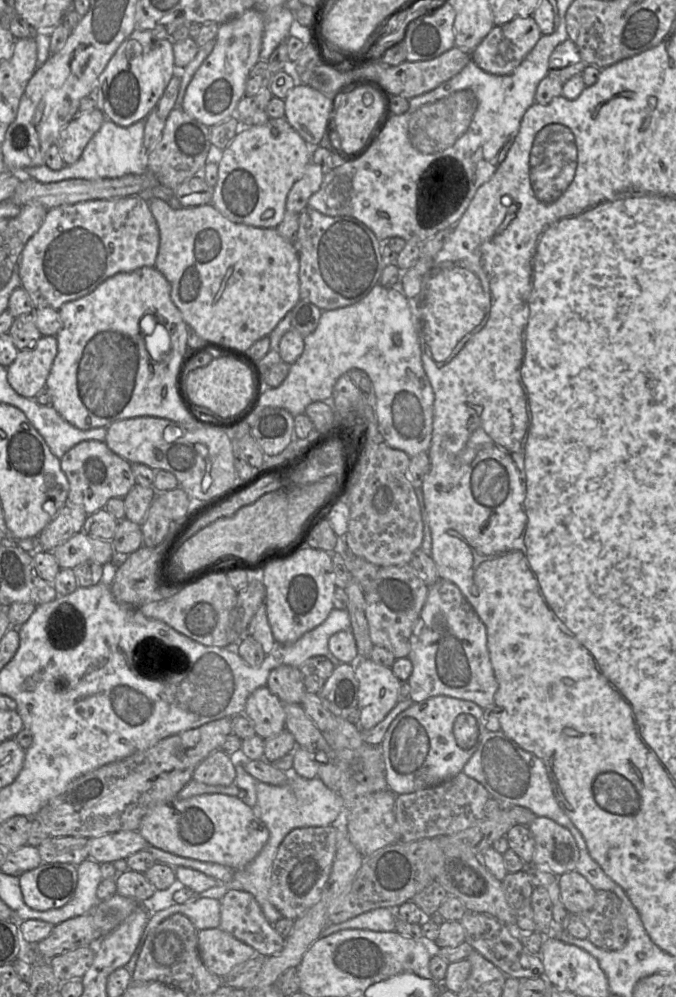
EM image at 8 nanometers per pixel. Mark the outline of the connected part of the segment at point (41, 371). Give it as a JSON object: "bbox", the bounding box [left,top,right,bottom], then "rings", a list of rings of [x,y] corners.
{"bbox":[7,335,57,399],"rings":[[[42,335],[32,348],[18,351],[14,362],[7,367],[7,379],[19,395],[33,399],[46,387],[57,347],[55,336]]]}

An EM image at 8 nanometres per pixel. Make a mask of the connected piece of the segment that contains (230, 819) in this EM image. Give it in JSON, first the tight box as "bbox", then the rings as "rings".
{"bbox":[138,793,269,870],"rings":[[[217,793],[165,801],[148,813],[138,831],[149,845],[165,852],[221,864],[233,870],[248,865],[269,838],[265,824],[242,799]]]}

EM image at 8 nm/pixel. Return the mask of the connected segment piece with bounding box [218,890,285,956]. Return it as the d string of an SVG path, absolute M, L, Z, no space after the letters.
M230 890L223 896L218 928L255 949L255 956L271 956L284 947L285 938L266 919L255 897L246 891Z

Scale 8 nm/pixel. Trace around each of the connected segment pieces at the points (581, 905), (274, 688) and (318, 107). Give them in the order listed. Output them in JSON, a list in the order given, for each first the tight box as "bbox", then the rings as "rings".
[{"bbox":[558,870,596,915],"rings":[[[577,870],[558,876],[560,898],[570,915],[590,910],[596,900],[596,891]]]},{"bbox":[268,665,306,704],"rings":[[[281,665],[270,671],[268,689],[283,703],[301,704],[306,692],[299,667]]]},{"bbox":[284,83,331,148],"rings":[[[297,83],[284,101],[287,121],[311,148],[318,147],[331,112],[330,95]]]}]

